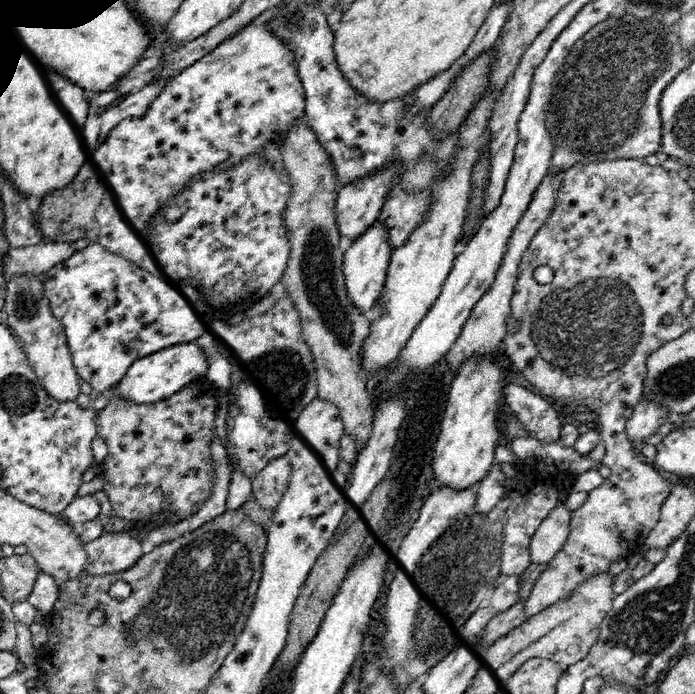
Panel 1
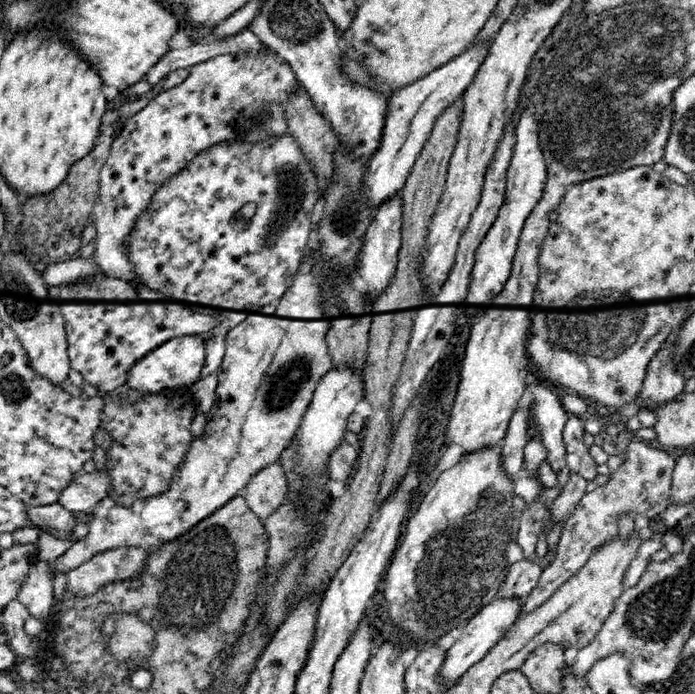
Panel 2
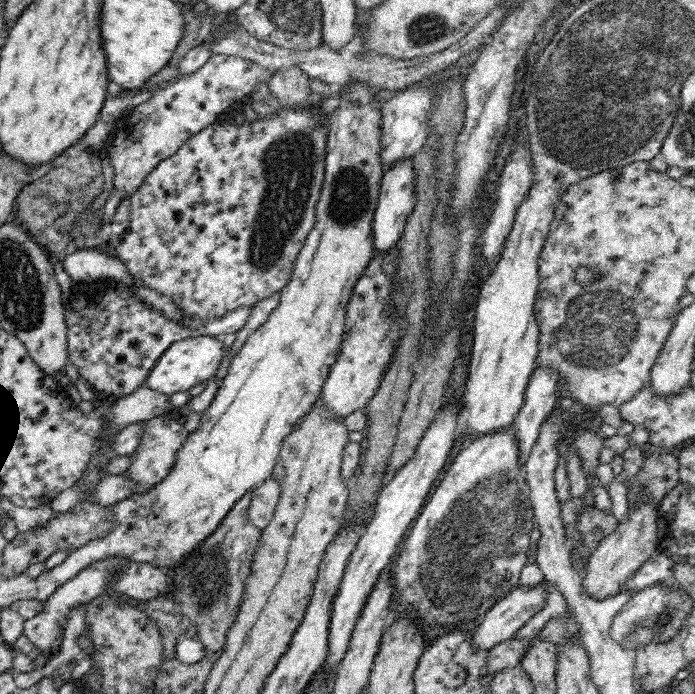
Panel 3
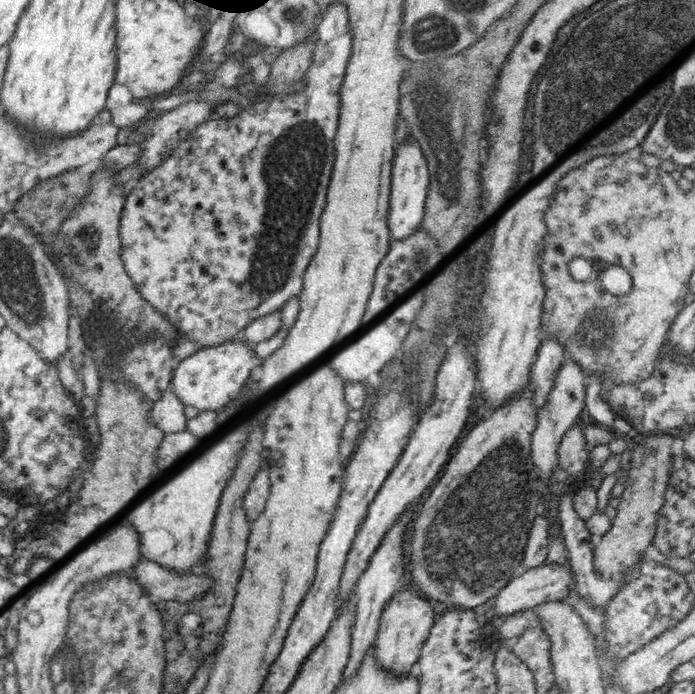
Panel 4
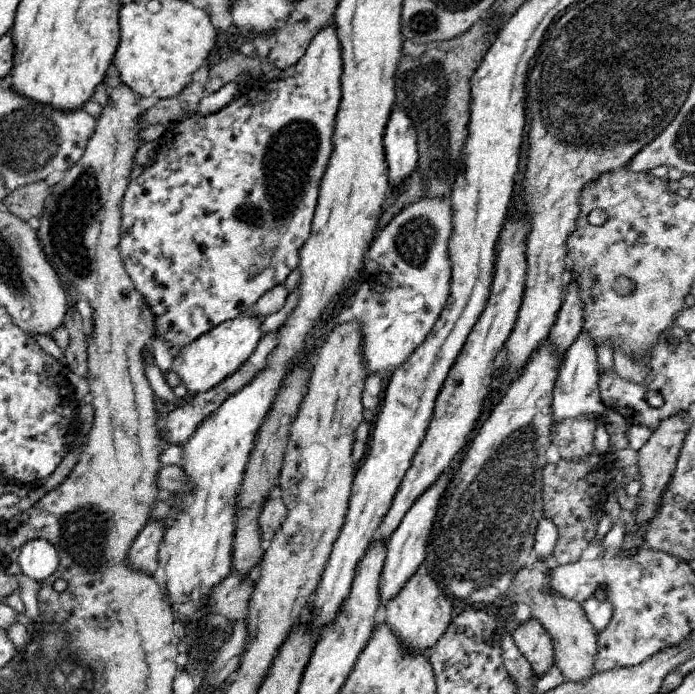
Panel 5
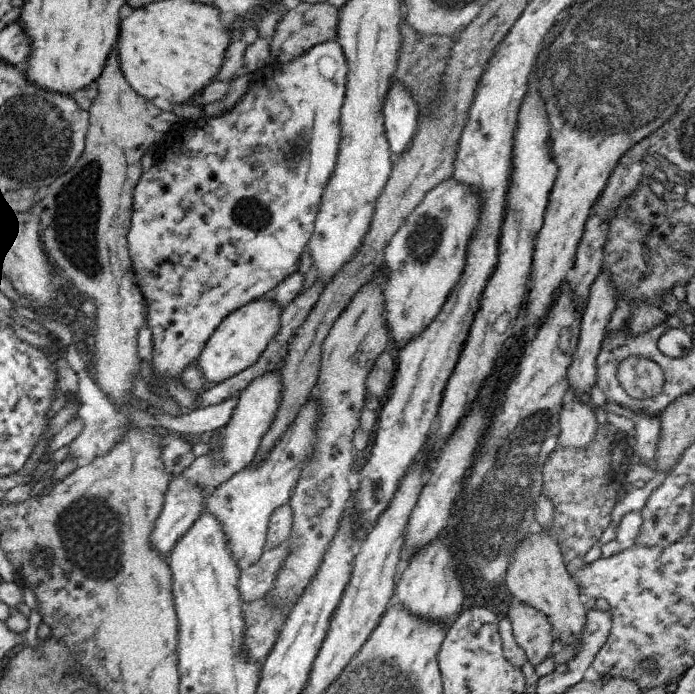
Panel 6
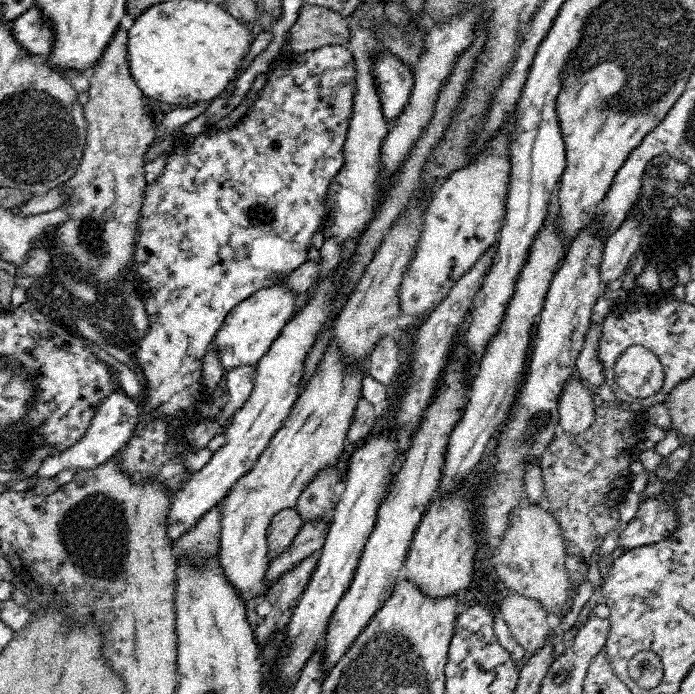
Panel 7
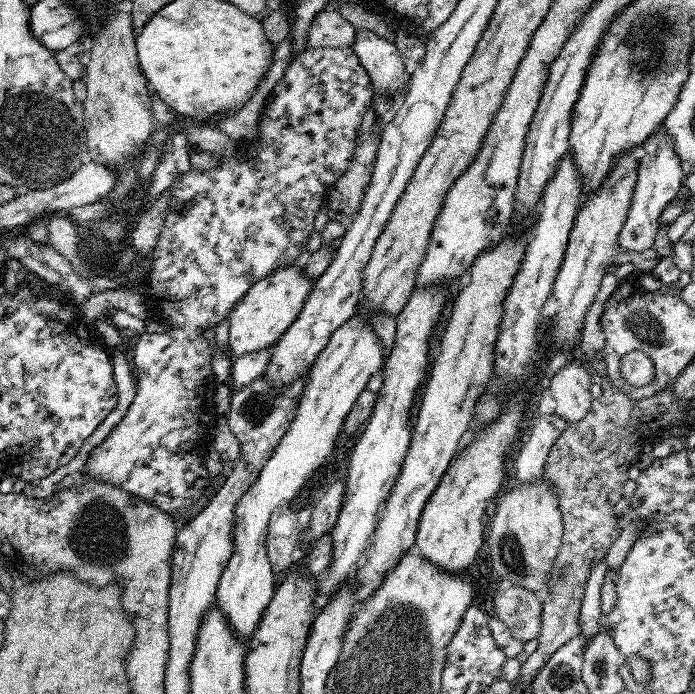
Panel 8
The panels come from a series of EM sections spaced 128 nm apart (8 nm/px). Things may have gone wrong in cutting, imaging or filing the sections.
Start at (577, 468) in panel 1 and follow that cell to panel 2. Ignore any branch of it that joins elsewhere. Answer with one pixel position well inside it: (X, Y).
(530, 525)

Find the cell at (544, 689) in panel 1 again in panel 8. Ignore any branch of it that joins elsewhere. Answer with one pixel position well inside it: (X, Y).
(517, 609)

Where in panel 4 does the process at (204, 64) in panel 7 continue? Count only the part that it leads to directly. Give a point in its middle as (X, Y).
(155, 44)

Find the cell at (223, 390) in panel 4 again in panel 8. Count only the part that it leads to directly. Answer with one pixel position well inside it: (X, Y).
(260, 317)

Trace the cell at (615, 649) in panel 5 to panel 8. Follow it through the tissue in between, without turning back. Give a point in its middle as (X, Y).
(679, 578)

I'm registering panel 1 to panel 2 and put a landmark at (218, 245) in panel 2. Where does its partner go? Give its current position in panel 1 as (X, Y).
(210, 243)

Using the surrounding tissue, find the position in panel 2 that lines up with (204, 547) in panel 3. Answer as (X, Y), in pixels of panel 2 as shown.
(204, 539)

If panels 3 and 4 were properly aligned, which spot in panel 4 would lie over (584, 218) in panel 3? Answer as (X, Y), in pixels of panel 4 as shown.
(577, 209)

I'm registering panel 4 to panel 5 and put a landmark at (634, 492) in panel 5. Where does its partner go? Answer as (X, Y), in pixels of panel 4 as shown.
(631, 488)

